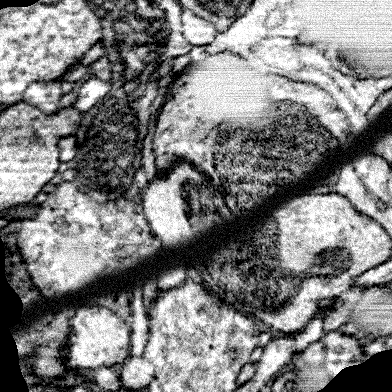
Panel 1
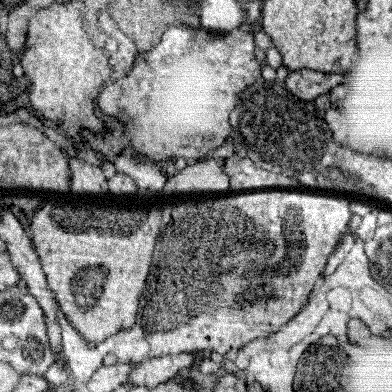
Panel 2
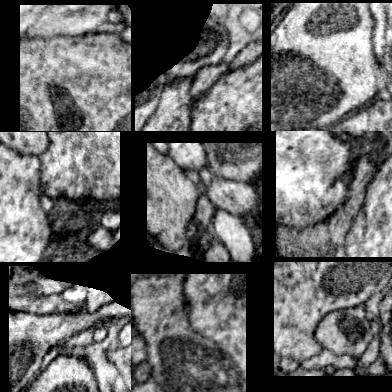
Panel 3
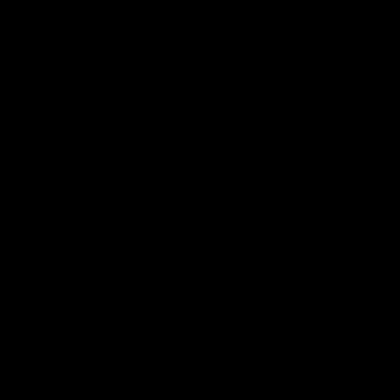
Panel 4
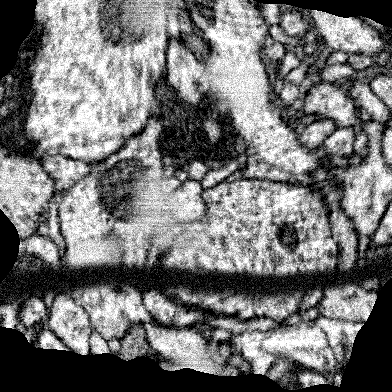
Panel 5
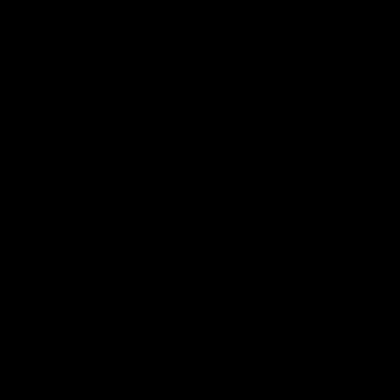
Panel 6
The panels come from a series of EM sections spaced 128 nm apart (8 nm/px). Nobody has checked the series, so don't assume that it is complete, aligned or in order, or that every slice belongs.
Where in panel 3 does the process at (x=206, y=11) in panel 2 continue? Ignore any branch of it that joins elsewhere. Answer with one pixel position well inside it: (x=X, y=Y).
(x=231, y=230)

